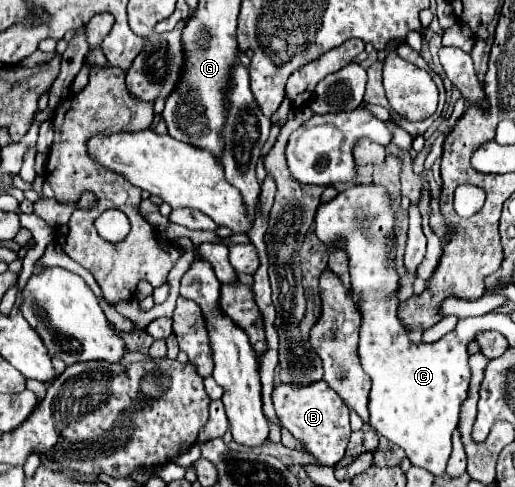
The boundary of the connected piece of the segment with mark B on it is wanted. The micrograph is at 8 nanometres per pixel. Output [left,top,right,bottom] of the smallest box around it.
[273,381,351,465]

